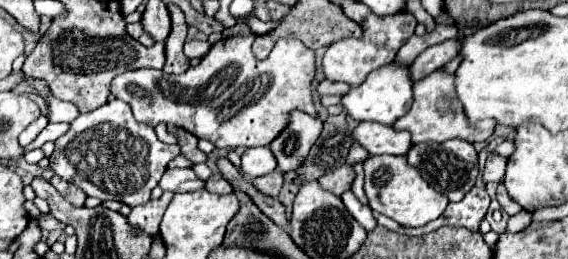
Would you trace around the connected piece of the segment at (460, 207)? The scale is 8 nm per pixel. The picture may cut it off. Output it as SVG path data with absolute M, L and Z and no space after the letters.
M474 187L472 191L466 193L466 197L460 203L448 203L448 207L444 209L444 213L438 219L434 219L434 221L430 221L418 229L402 227L396 221L392 221L390 217L384 217L375 211L373 211L373 215L376 217L378 225L394 229L402 235L424 235L424 233L430 233L430 231L442 227L442 225L454 225L454 227L466 227L470 231L478 231L478 225L484 219L488 205L490 205L488 193L480 187Z

